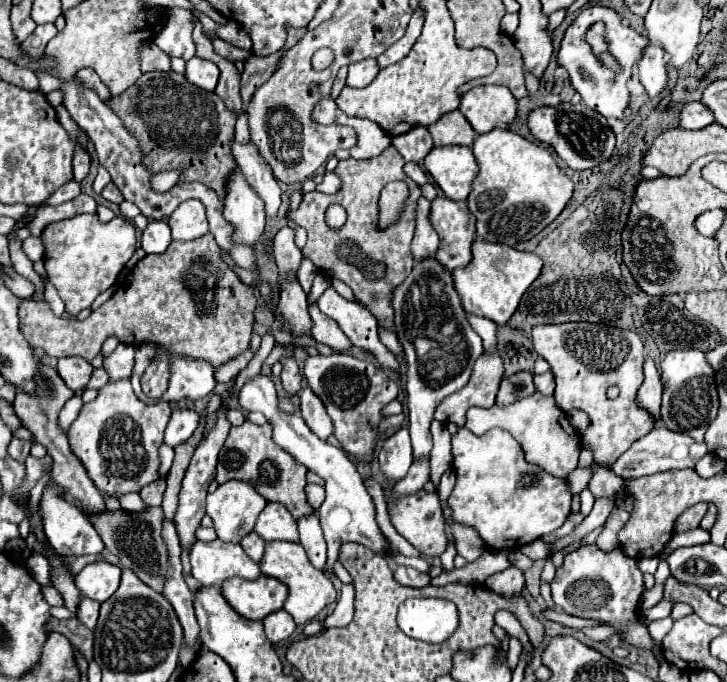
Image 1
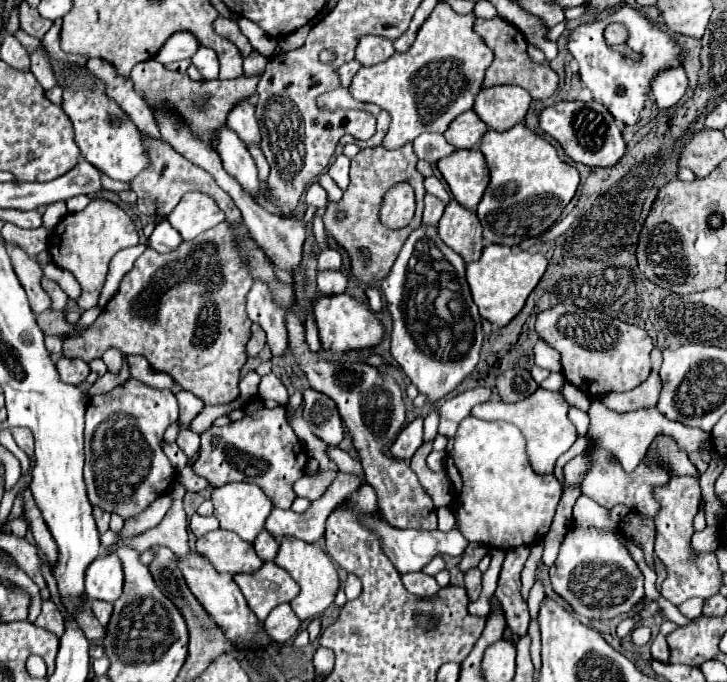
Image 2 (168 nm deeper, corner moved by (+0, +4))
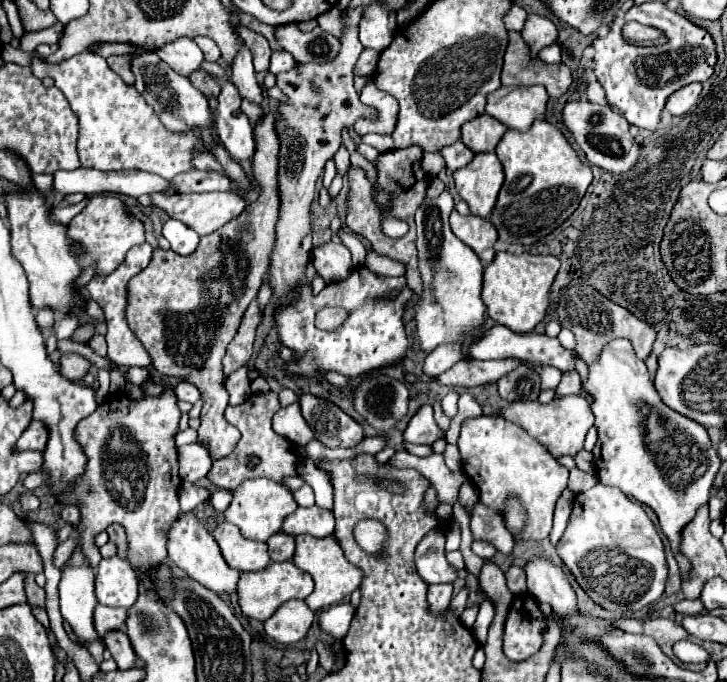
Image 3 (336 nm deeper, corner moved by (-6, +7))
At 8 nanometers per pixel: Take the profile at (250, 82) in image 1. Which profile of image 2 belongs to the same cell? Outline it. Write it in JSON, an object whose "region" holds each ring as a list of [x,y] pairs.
{"region":[[[155,59],[137,63],[135,69],[131,71],[131,79],[133,79],[133,87],[135,91],[141,95],[141,99],[153,109],[153,107],[161,107],[161,103],[173,103],[173,107],[177,107],[177,111],[181,111],[181,115],[185,115],[185,119],[189,119],[189,123],[193,123],[193,131],[197,131],[197,135],[205,135],[205,139],[209,139],[209,143],[217,141],[217,127],[221,127],[221,123],[225,123],[229,111],[241,103],[241,99],[249,99],[255,89],[257,83],[261,79],[261,75],[241,75],[237,79],[231,81],[193,81],[189,79],[187,73],[177,73],[177,71],[167,71],[161,63],[157,63]]]}

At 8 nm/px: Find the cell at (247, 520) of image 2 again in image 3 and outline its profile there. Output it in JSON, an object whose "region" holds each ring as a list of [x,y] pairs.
{"region":[[[257,478],[257,480],[247,480],[237,490],[233,490],[233,502],[225,510],[225,520],[239,526],[245,538],[267,542],[267,538],[277,534],[281,530],[283,520],[295,510],[297,510],[297,502],[293,500],[289,488],[269,478]]]}

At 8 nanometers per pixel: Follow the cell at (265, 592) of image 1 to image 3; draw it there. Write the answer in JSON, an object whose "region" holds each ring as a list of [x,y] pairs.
{"region":[[[271,562],[259,572],[243,572],[237,582],[237,602],[249,618],[265,622],[283,602],[291,598],[307,598],[313,592],[313,578],[299,570],[293,562]]]}

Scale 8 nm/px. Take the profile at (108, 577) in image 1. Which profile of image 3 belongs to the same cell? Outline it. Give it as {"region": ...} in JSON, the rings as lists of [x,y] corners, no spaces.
{"region":[[[119,556],[101,560],[95,576],[95,596],[103,606],[129,610],[139,596],[139,580],[131,564]]]}

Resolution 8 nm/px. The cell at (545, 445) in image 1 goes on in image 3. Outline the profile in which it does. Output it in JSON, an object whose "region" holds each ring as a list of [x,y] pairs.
{"region":[[[565,396],[549,404],[513,402],[501,414],[505,420],[519,424],[527,434],[531,434],[539,444],[543,444],[555,458],[563,454],[575,456],[579,450],[583,450],[587,430],[593,426],[593,412],[589,408],[589,402],[583,396]]]}

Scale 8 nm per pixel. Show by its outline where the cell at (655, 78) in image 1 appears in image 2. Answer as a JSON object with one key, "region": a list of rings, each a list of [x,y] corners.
{"region":[[[669,67],[669,71],[661,71],[661,75],[655,75],[651,89],[659,109],[675,105],[687,89],[687,75],[683,67]]]}

